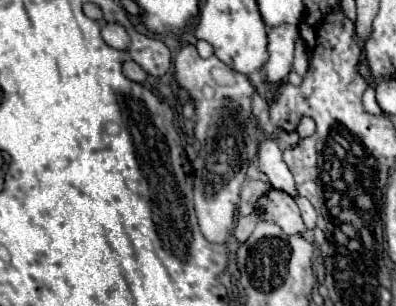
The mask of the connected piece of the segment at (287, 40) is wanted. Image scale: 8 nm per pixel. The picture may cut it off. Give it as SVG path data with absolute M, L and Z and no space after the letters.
M280 24L268 30L268 64L266 64L266 76L272 82L286 80L290 68L292 68L292 56L294 56L294 42L300 36L298 26Z

